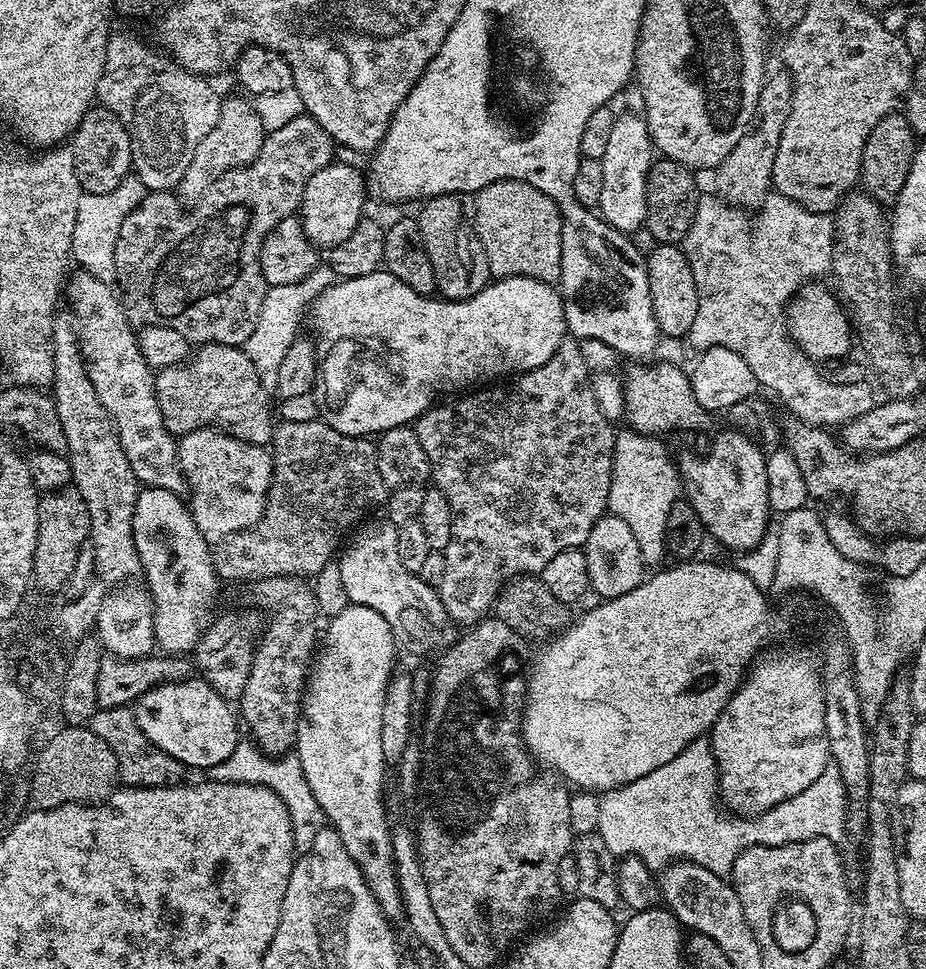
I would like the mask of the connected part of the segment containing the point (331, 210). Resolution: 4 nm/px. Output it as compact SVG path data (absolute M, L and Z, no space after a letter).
M333 162L322 166L310 182L306 182L306 190L302 194L299 217L306 230L306 238L320 250L331 250L338 242L346 242L354 226L365 215L364 188L366 192L366 176L354 164Z

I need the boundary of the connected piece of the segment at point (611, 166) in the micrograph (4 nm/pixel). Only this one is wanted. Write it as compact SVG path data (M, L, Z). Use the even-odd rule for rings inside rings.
M619 113L609 137L606 152L600 160L602 191L598 212L612 228L625 234L639 231L644 225L646 206L646 178L654 159L654 145L648 126L641 115Z

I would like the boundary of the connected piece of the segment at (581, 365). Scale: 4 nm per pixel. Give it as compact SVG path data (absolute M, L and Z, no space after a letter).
M564 338L554 350L554 354L542 366L529 372L519 373L515 378L504 382L508 384L484 386L479 390L457 395L449 399L452 400L449 404L437 402L415 420L414 427L418 434L418 442L422 442L422 450L426 450L426 458L430 458L431 483L438 490L442 490L442 494L446 494L446 502L450 502L452 511L450 542L442 550L446 558L446 574L442 574L442 582L438 591L440 601L443 602L446 614L452 619L453 624L457 626L479 624L493 611L496 598L508 581L518 576L537 575L546 566L546 562L550 562L554 554L562 554L562 550L583 549L586 538L590 538L590 530L594 530L594 522L598 522L608 512L616 432L611 422L604 417L603 410L600 409L600 400L596 397L595 390L592 389L591 379L593 380L593 377L589 373L585 359L582 358L580 340Z

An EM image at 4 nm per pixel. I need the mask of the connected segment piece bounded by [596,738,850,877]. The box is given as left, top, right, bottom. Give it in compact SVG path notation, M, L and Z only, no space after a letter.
M704 738L690 742L690 746L686 746L686 750L678 754L678 758L666 762L666 766L658 766L658 770L650 770L650 774L636 782L603 793L600 798L596 834L614 856L638 857L650 870L663 870L674 860L689 860L706 866L706 870L723 877L731 873L738 854L752 846L786 846L794 842L806 842L815 836L840 842L844 836L850 803L838 766L833 762L829 762L826 770L822 770L822 778L816 779L814 786L806 786L802 794L786 798L786 802L759 812L757 816L738 816L722 810L721 801L718 799L719 783L720 775L716 772L716 759L711 743Z

